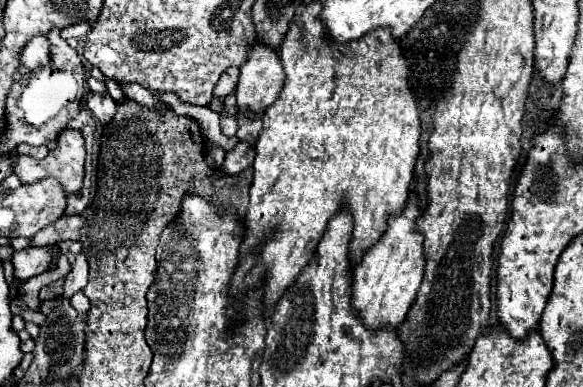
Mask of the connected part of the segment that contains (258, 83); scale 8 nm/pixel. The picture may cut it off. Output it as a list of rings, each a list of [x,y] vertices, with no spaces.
[[[254,43],[246,65],[240,67],[240,81],[236,87],[238,115],[262,113],[280,93],[284,81],[280,57],[270,47]]]

